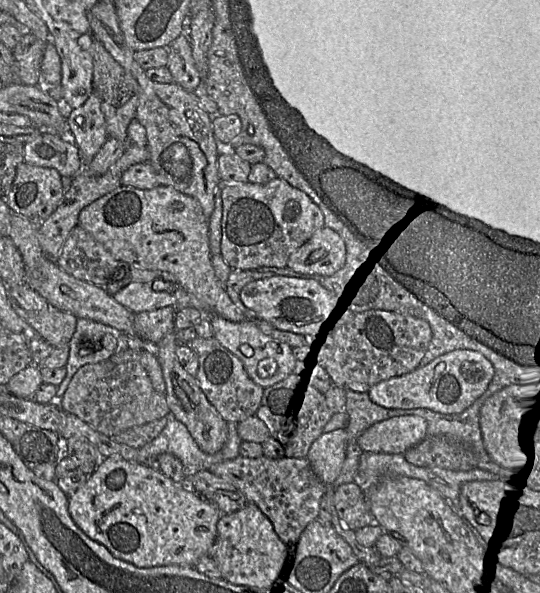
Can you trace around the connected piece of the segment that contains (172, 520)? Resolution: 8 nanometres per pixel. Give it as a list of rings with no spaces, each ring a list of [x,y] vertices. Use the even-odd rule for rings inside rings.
[[[111,455],[102,459],[86,482],[68,496],[68,511],[75,524],[92,540],[104,545],[114,557],[137,567],[167,565],[194,567],[208,555],[217,533],[220,509],[189,486],[173,481],[157,467]]]

